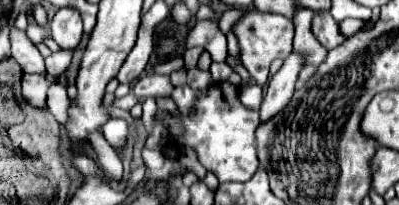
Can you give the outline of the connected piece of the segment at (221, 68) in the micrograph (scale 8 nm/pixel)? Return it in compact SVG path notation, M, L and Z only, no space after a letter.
M212 62L210 66L210 73L212 75L212 79L219 83L228 79L229 76L233 73L233 70L226 62Z

